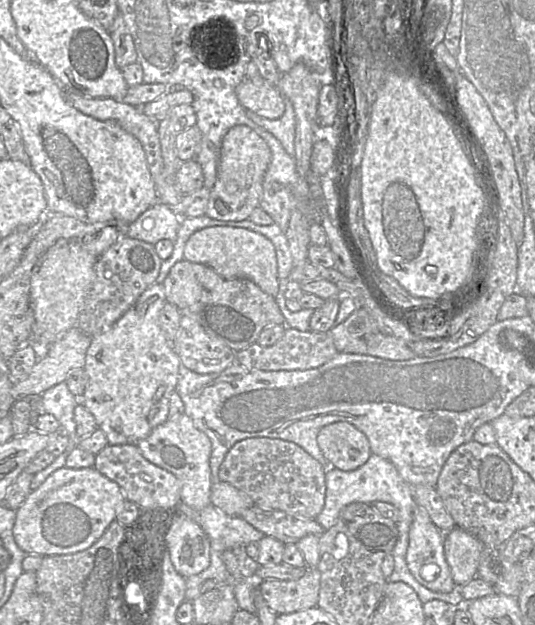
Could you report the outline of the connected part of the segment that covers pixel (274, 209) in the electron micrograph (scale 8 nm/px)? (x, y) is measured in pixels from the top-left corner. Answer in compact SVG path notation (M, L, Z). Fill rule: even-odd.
M254 123L251 127L261 138L265 140L271 150L271 161L263 180L263 194L259 207L268 213L273 221L285 232L288 228L291 211L299 209L311 220L310 242L318 246L328 245L327 235L320 223L323 207L323 193L320 177L315 175L311 169L307 178L302 177L296 169L296 161L283 148L281 142L271 133Z

